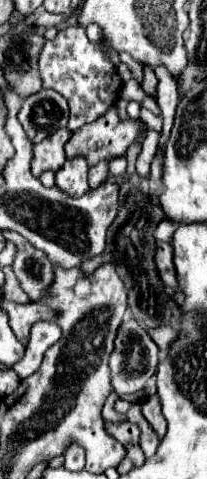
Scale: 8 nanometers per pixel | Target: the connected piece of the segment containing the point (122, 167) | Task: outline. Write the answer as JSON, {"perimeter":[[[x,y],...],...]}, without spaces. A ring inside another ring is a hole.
{"perimeter":[[[126,155],[114,158],[109,162],[109,175],[107,180],[112,180],[116,176],[121,176],[125,173],[127,168]]]}

